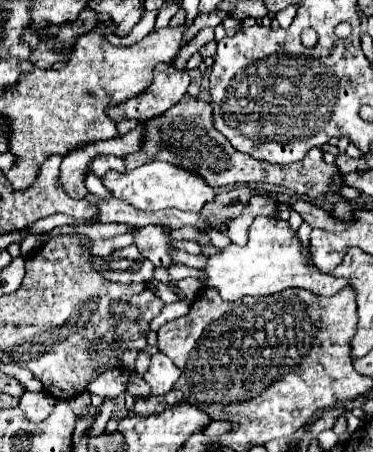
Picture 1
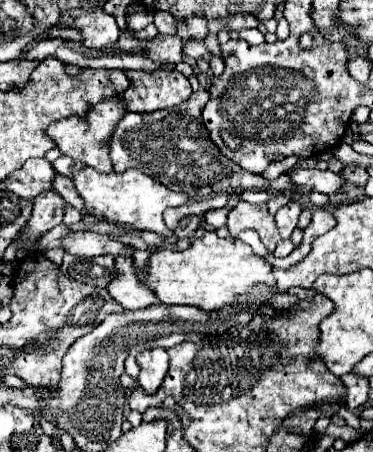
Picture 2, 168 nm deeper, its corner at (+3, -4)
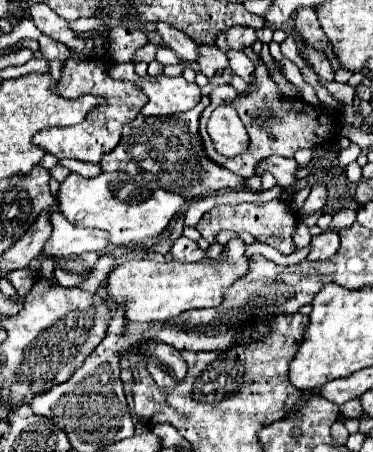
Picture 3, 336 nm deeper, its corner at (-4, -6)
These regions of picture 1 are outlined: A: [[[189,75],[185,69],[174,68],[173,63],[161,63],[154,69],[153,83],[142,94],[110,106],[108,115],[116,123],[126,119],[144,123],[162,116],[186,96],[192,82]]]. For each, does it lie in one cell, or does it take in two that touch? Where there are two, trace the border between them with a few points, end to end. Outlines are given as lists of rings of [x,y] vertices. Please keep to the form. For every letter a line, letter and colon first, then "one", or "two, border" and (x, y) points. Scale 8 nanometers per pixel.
A: one

